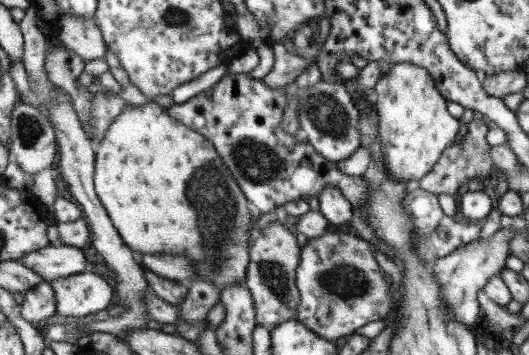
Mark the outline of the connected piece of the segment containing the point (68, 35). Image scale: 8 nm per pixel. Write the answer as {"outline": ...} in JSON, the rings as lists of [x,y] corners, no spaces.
{"outline":[[[83,16],[63,17],[60,39],[86,62],[104,58],[107,48],[109,49],[97,21]]]}

